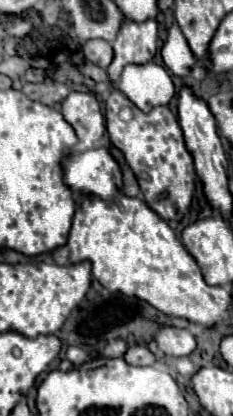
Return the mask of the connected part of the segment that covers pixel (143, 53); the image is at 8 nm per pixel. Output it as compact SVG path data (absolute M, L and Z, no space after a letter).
M154 19L134 23L124 21L122 29L116 35L116 41L112 43L112 63L108 65L108 81L118 83L120 73L126 65L144 65L150 63L158 49L158 25Z

